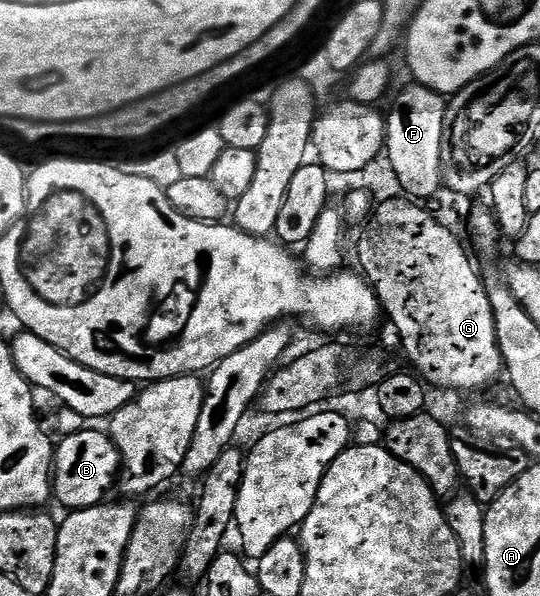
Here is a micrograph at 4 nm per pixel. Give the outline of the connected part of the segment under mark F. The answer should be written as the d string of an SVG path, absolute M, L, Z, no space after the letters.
M409 86L395 97L394 104L390 107L390 115L388 111L385 116L384 154L390 159L403 192L415 200L426 201L422 199L432 198L438 190L441 192L444 187L440 153L446 124L447 100L435 91L428 90L427 87Z

